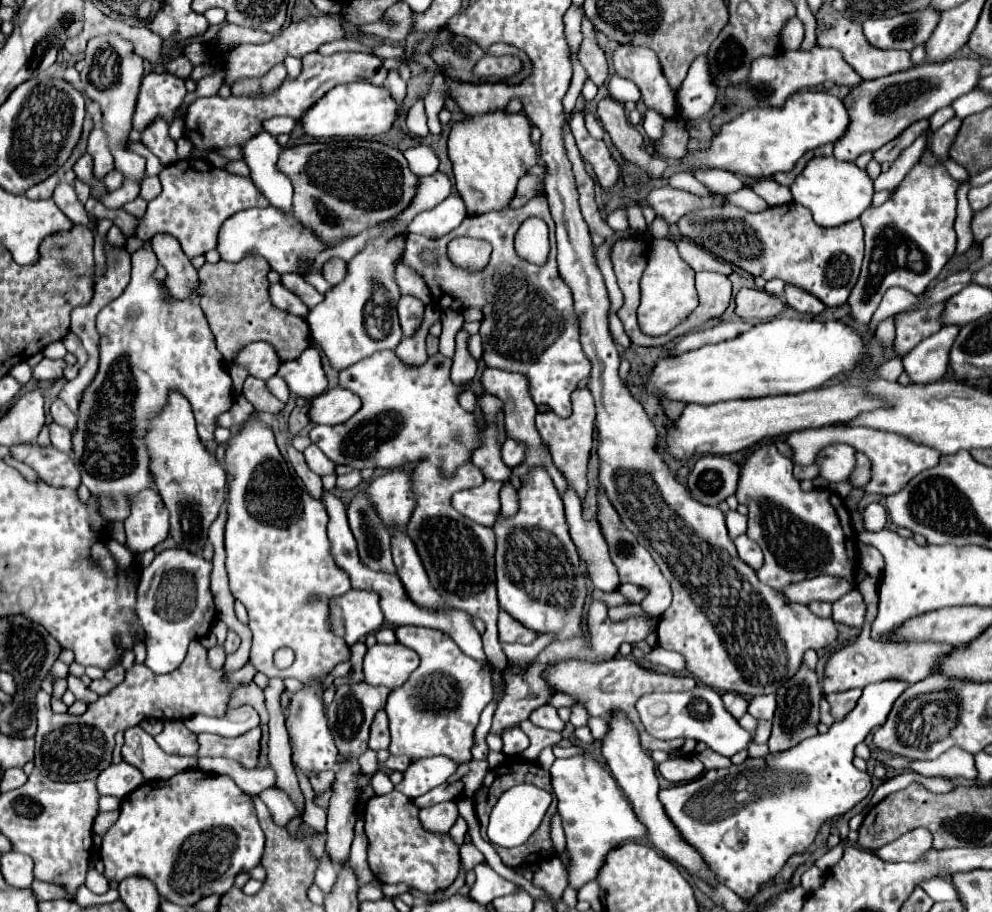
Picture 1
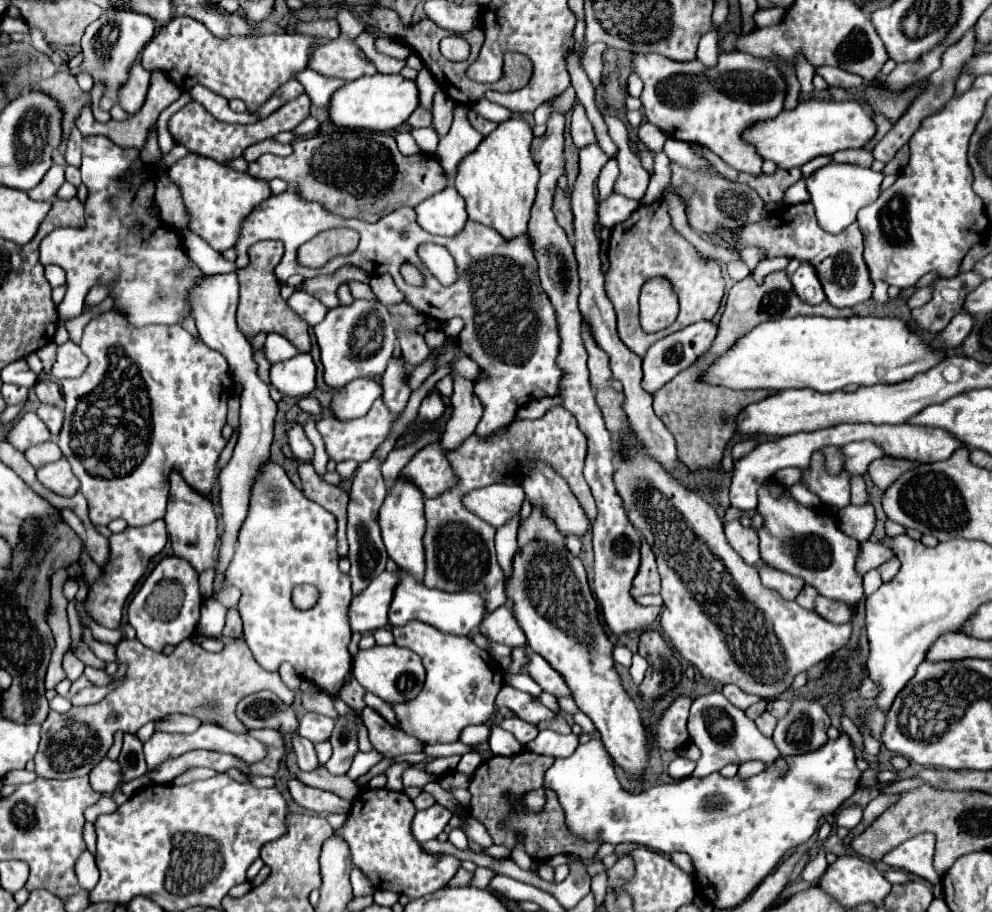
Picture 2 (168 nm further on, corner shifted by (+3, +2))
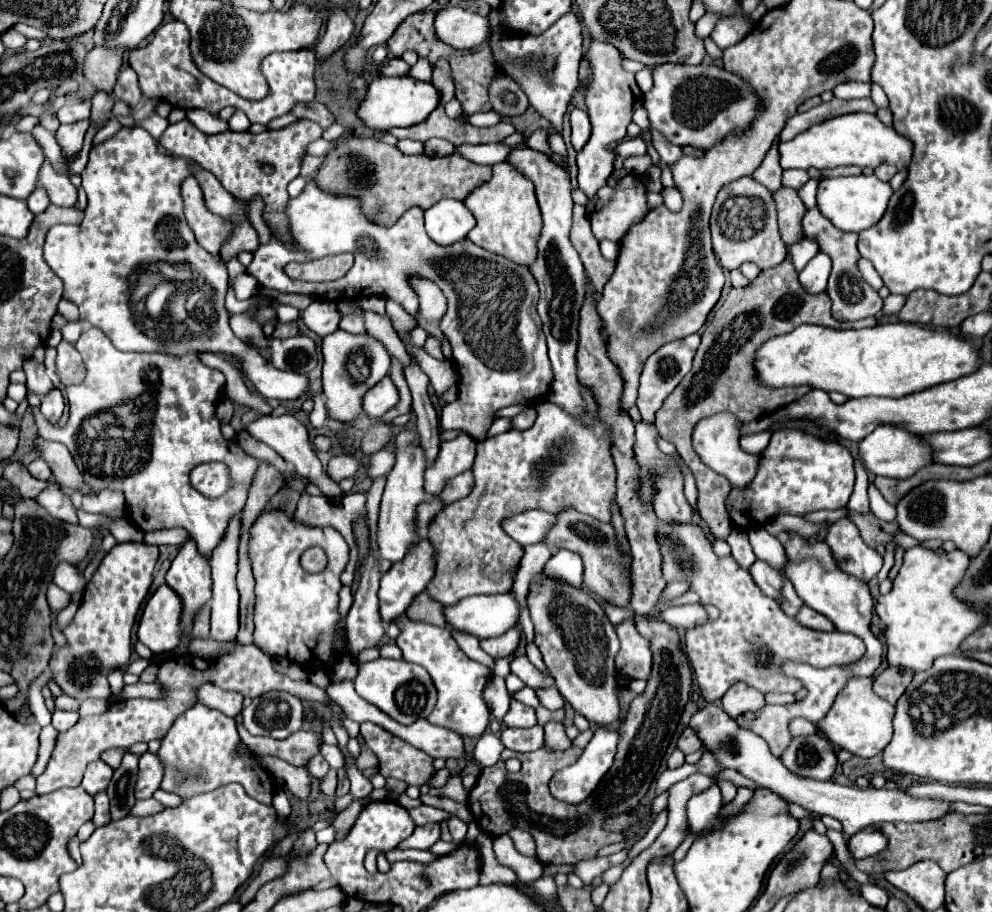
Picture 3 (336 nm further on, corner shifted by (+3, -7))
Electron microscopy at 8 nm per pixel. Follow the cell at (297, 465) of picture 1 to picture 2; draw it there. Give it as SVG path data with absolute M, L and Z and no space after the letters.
M300 463L298 467L300 479L302 479L302 491L304 495L322 505L326 511L334 513L338 519L338 553L340 557L348 555L348 543L346 543L346 505L350 501L348 491L340 485L328 485L322 483L322 479L316 475L312 463Z

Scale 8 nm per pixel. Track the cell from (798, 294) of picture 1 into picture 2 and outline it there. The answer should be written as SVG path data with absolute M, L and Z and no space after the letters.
M804 261L798 271L790 277L792 279L792 285L794 285L794 291L810 305L818 305L822 303L826 297L824 297L824 291L822 291L822 285L820 285L820 279L818 279L818 273L814 269L812 263Z

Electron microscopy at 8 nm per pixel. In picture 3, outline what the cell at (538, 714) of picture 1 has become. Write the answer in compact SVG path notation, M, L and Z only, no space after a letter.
M510 700L510 710L502 720L506 726L518 726L518 728L530 728L536 724L536 710L518 702L518 700Z

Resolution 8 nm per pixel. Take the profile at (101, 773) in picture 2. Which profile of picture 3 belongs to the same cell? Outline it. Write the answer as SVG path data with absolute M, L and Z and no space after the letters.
M96 760L92 762L88 768L86 768L86 774L84 774L84 780L82 780L82 788L94 796L98 792L104 792L110 784L110 776L114 774L114 770L102 762L102 760Z

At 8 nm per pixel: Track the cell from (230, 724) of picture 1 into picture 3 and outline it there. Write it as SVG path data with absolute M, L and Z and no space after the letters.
M266 692L242 710L244 726L254 736L286 738L300 730L304 708L288 692Z

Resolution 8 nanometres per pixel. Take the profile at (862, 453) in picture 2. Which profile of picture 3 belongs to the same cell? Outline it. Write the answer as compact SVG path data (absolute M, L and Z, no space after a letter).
M878 426L872 434L860 440L858 458L862 460L864 468L874 476L888 476L888 478L908 478L920 468L932 464L932 456L926 444L920 442L920 436L910 434L902 428L894 426Z

